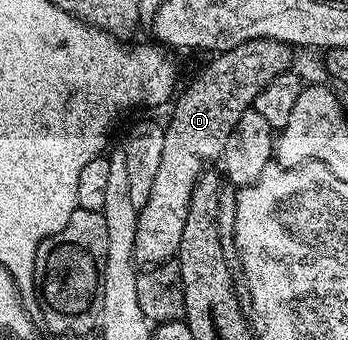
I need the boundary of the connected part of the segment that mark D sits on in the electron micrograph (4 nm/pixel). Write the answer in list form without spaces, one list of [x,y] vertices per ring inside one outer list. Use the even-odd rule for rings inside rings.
[[[267,37],[237,45],[210,59],[206,70],[183,93],[181,90],[177,94],[173,102],[174,110],[170,113],[170,122],[165,122],[164,125],[164,151],[160,154],[160,167],[152,183],[152,195],[148,195],[148,203],[140,206],[138,211],[134,244],[135,266],[165,265],[171,259],[177,258],[180,238],[184,235],[184,223],[188,219],[188,203],[191,199],[192,187],[198,181],[199,175],[209,166],[206,164],[209,161],[217,162],[221,158],[224,143],[228,143],[228,135],[232,135],[232,127],[240,119],[240,115],[244,115],[253,106],[255,98],[268,87],[272,79],[276,79],[278,75],[291,68],[292,54],[290,53],[292,53],[291,46]]]

